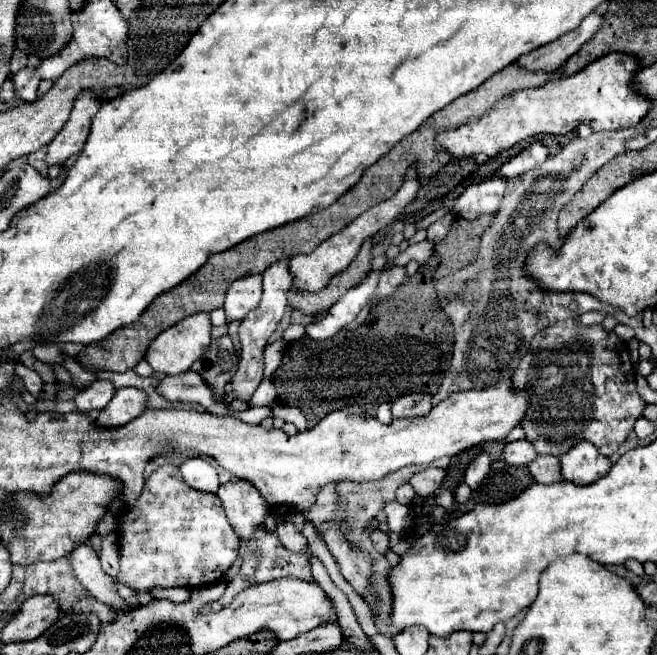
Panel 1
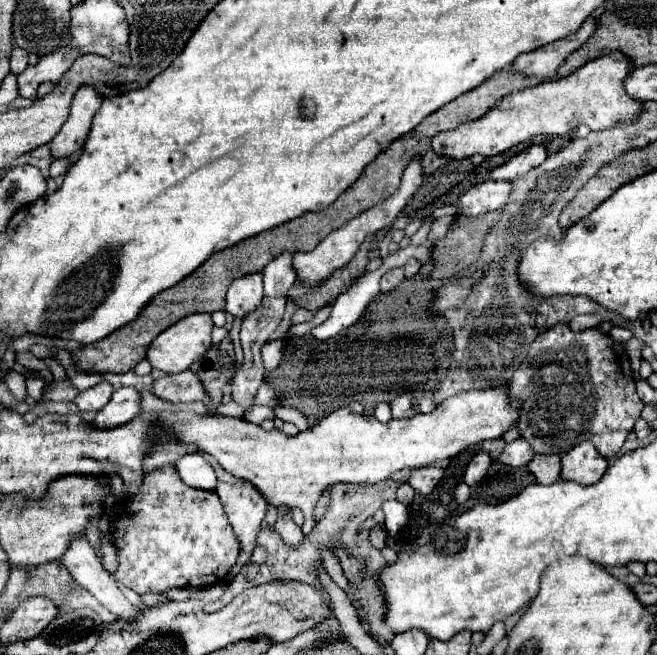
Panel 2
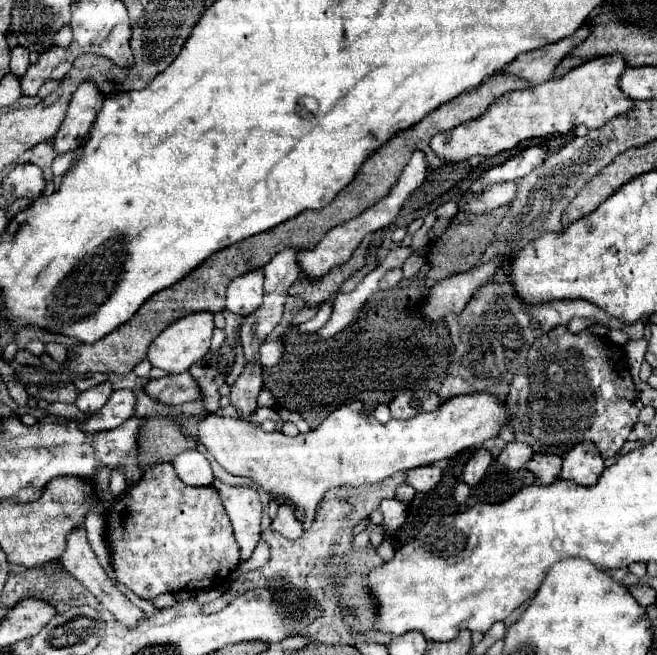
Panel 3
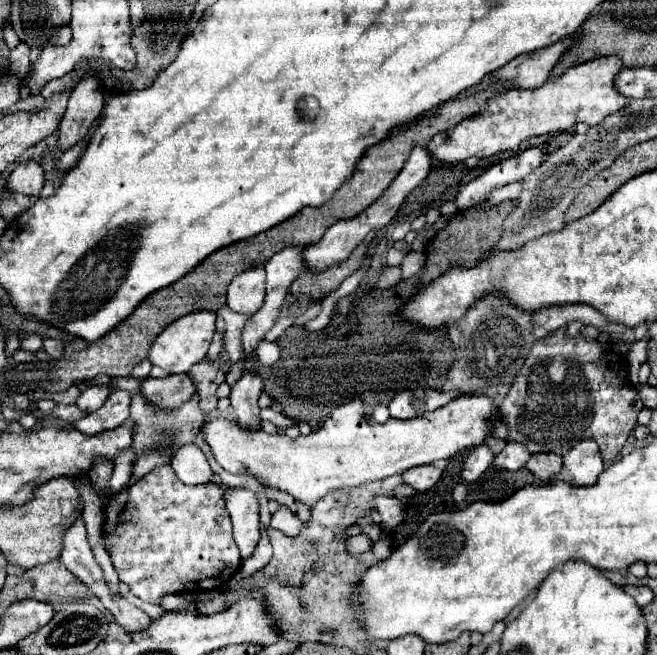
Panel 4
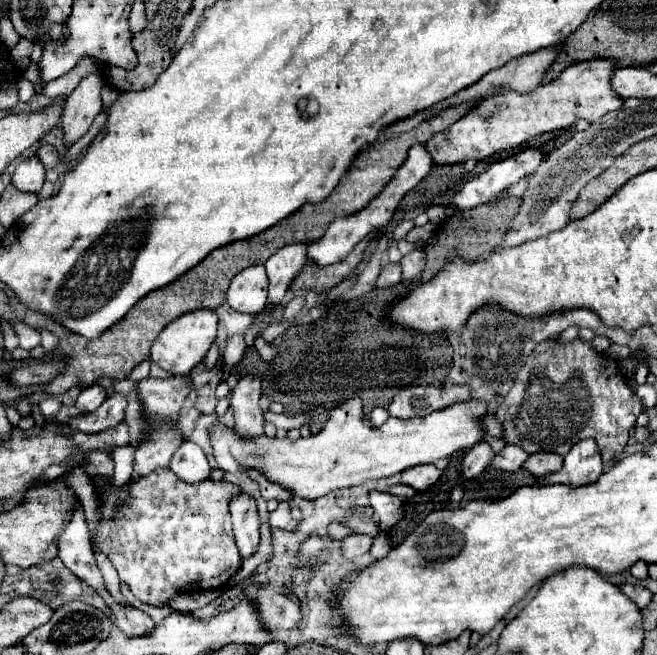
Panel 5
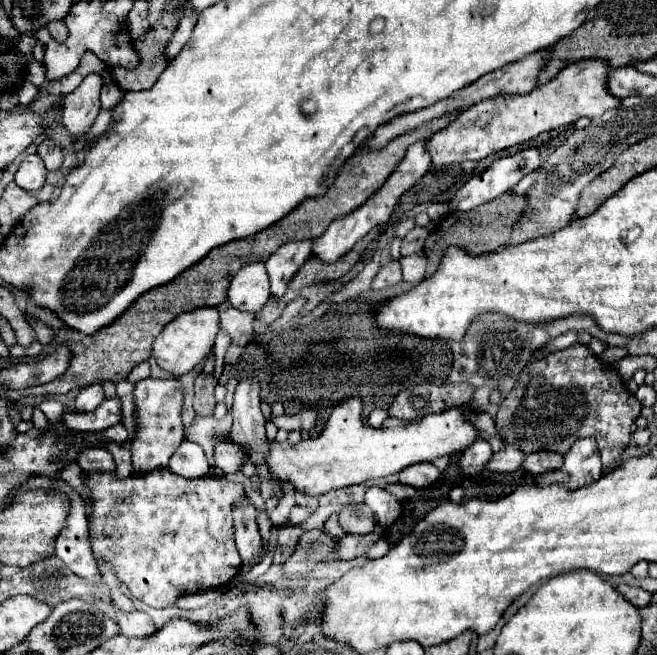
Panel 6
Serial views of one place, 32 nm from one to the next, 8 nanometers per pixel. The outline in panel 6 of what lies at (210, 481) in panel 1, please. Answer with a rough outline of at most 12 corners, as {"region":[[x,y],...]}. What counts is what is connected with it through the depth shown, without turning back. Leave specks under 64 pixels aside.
{"region":[[184,440],[168,468],[186,478],[211,470],[204,452]]}

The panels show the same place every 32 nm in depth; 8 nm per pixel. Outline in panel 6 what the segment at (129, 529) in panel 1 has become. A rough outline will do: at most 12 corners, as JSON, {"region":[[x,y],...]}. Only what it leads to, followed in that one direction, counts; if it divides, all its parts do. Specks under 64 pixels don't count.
{"region":[[84,472],[90,542],[152,608],[240,568],[228,478]]}

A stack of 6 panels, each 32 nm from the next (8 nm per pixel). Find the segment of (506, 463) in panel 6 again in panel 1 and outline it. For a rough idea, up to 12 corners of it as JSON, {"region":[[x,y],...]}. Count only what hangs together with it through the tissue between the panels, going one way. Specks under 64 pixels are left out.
{"region":[[528,440],[508,442],[502,460],[512,466],[526,466],[536,458]]}

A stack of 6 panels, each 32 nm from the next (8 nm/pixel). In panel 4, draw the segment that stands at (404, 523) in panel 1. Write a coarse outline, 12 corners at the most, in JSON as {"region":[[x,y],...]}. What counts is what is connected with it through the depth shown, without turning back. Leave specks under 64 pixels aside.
{"region":[[374,496],[382,530],[396,528],[404,504],[392,496]]}

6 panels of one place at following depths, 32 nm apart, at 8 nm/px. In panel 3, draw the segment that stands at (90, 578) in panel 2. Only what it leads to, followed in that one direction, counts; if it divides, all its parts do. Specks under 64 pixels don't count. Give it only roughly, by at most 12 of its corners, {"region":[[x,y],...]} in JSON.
{"region":[[84,526],[66,536],[60,564],[126,628],[146,614],[98,564]]}

